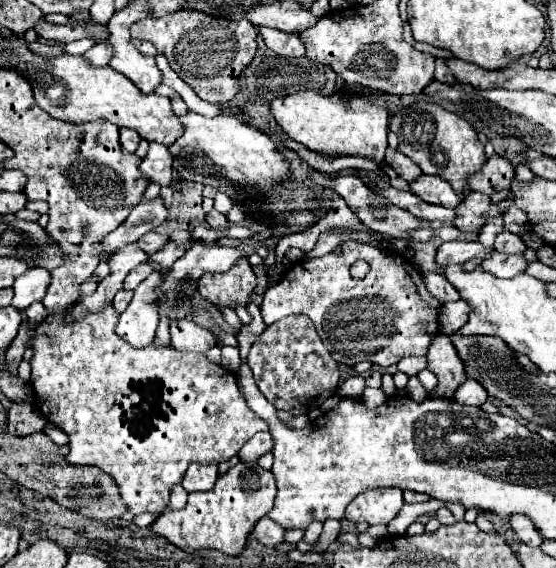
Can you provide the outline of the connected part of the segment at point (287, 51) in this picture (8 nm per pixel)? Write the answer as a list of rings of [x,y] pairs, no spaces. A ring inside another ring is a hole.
[[[257,27],[257,29],[263,35],[265,45],[271,51],[275,51],[277,55],[283,55],[283,57],[305,57],[305,47],[303,47],[303,41],[299,39],[299,35],[277,31],[277,29],[267,29],[267,27]]]

